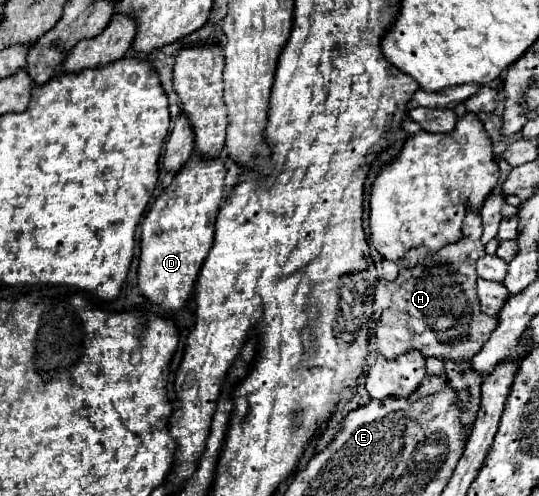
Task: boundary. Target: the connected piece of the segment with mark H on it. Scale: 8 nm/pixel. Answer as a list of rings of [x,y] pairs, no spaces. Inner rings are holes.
[[[478,212],[466,214],[462,234],[462,240],[444,246],[434,258],[426,258],[422,264],[414,266],[414,270],[402,270],[402,264],[398,264],[398,278],[386,284],[392,294],[392,304],[372,326],[376,352],[386,360],[418,350],[424,358],[434,356],[438,360],[470,362],[498,326],[496,316],[482,314],[476,296],[476,260],[486,256],[484,244],[480,242],[482,220]],[[438,320],[446,320],[448,326],[436,326],[434,322]],[[456,328],[464,328],[466,334],[456,336]]]

